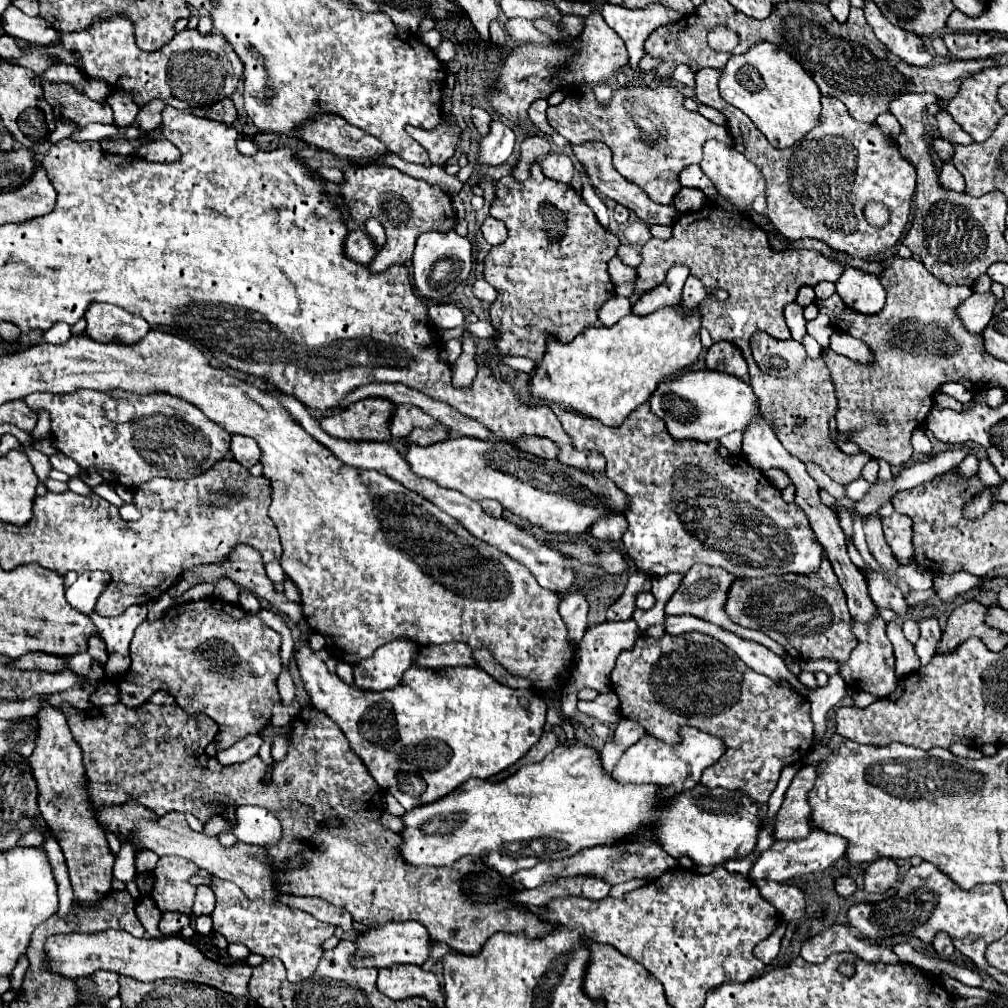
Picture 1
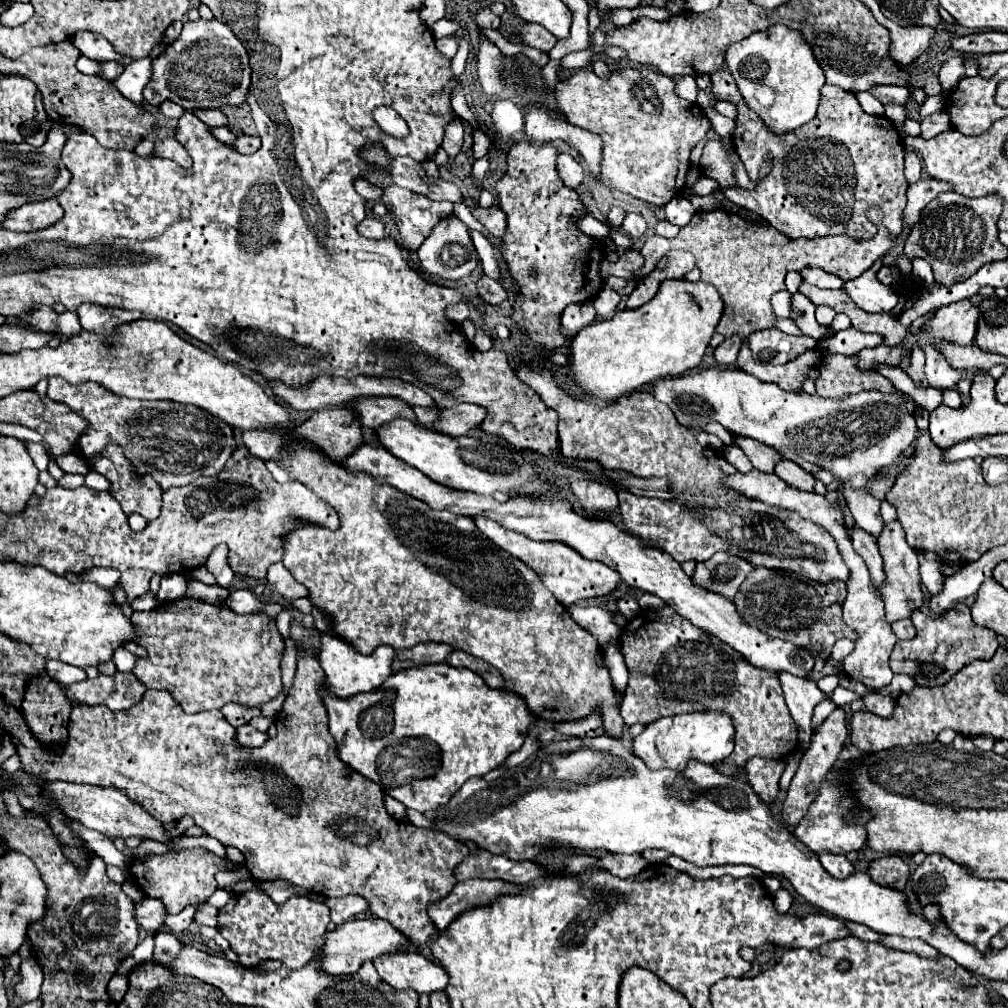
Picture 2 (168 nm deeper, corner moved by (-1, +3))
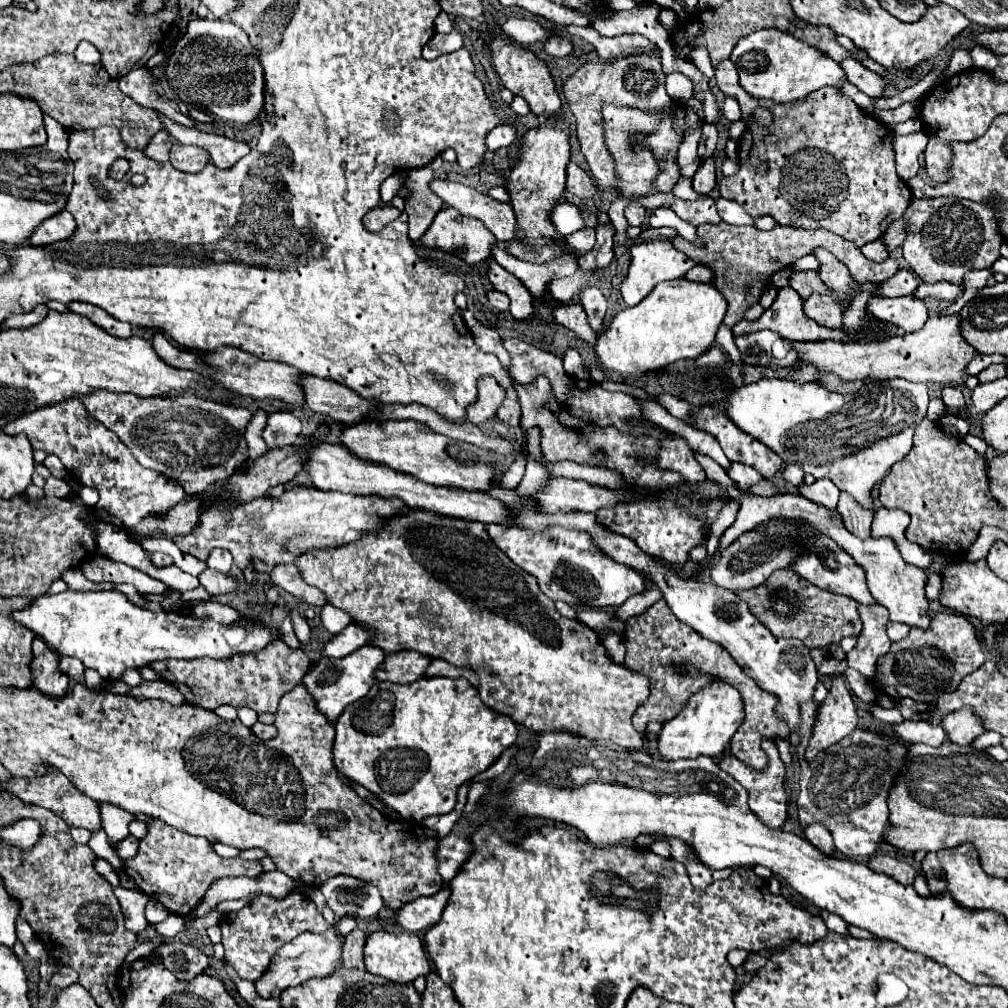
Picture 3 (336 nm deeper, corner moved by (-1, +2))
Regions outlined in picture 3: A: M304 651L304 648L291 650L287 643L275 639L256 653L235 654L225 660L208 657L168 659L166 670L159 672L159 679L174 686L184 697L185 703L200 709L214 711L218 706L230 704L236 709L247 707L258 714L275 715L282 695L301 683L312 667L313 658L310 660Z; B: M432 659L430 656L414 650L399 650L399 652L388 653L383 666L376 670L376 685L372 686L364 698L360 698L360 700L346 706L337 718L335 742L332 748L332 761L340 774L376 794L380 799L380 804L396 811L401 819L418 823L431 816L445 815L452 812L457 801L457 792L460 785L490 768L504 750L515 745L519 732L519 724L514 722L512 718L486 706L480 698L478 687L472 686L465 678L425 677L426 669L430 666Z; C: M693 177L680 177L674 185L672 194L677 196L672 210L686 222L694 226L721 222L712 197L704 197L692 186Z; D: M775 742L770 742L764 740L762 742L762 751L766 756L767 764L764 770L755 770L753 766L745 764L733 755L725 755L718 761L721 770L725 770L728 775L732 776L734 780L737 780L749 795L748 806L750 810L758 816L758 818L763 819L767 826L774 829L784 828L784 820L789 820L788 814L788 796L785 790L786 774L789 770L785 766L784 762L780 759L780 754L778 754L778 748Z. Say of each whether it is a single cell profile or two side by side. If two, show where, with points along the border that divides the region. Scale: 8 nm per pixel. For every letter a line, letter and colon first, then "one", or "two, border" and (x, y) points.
A: one
B: two, border (424, 677), (422, 676), (408, 683), (386, 680), (377, 681)
C: two, border (704, 197), (700, 199), (677, 198)
D: one

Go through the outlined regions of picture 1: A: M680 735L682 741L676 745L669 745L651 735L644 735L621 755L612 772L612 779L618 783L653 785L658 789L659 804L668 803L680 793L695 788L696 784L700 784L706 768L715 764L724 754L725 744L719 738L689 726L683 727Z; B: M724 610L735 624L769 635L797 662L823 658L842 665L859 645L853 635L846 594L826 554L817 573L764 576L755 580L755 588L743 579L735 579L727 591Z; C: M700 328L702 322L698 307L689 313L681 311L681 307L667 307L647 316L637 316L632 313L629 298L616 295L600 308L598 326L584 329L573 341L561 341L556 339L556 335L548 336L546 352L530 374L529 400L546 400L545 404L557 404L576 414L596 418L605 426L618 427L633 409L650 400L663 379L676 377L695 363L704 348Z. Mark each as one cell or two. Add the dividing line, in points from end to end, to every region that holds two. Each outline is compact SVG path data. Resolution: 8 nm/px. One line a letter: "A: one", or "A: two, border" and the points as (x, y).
A: one
B: one
C: two, border (631, 313), (627, 313), (610, 326), (599, 324)

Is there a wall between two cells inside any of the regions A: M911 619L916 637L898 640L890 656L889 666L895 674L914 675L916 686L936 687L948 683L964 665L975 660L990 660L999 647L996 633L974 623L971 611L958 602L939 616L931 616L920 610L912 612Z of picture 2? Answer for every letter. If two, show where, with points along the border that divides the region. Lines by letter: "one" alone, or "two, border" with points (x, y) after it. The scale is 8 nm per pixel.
A: one

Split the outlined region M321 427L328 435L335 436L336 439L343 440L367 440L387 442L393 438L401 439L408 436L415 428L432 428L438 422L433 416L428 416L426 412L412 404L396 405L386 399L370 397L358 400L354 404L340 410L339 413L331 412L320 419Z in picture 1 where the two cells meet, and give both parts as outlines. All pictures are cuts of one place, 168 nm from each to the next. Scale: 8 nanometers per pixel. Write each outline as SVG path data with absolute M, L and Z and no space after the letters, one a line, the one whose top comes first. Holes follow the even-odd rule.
M370 397L358 400L354 404L340 410L339 413L331 412L320 419L321 427L328 435L335 436L336 439L343 440L367 440L387 442L392 439L390 432L391 416L395 412L396 404L388 402L386 399Z
M412 404L396 405L395 412L391 416L390 432L393 438L401 439L408 436L415 428L432 428L435 427L438 422L433 416L428 416L426 412L421 411L420 408L413 406Z

